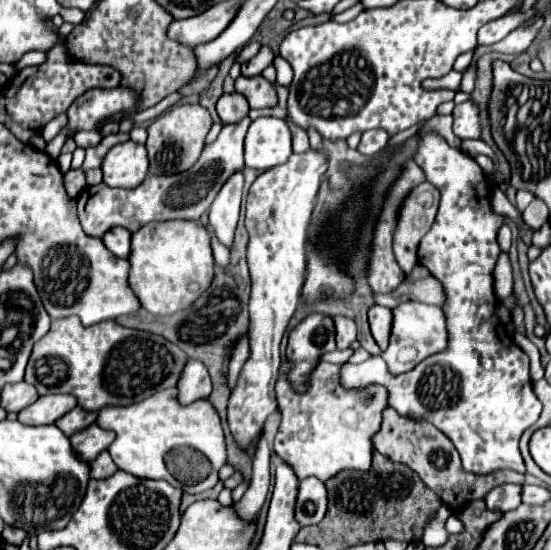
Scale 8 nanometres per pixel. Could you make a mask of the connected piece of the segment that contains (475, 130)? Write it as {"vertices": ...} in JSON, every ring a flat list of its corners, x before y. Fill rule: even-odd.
{"vertices":[[472,100,458,104,454,108,454,134,460,140,466,138,480,138,480,120,478,120,478,108]]}

